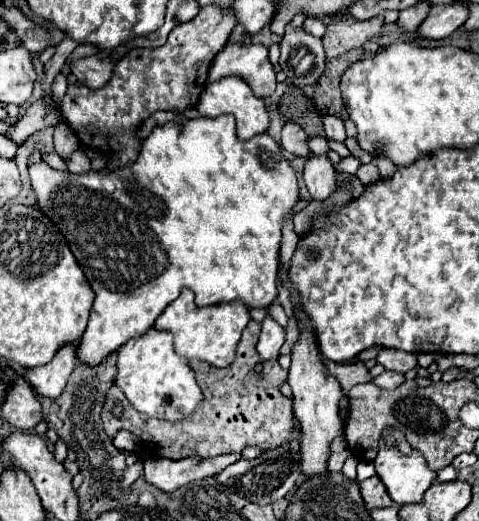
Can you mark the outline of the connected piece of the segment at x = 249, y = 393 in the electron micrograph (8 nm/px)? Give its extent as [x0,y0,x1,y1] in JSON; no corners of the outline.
[101,320,293,460]

